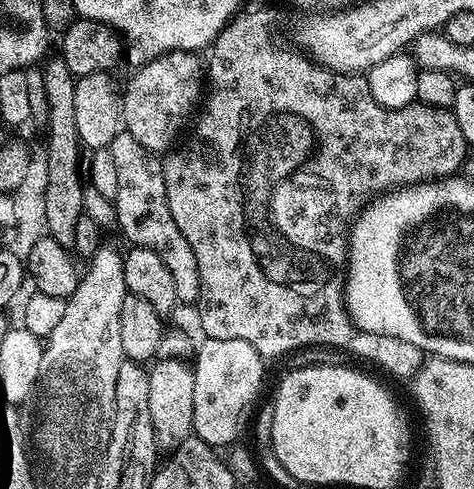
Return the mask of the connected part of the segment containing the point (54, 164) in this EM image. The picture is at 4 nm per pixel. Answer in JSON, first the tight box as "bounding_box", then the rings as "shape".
{"bounding_box":[41,55,84,247],"shape":[[[50,55],[41,66],[44,77],[45,94],[47,95],[46,144],[44,150],[48,157],[48,187],[45,188],[45,217],[48,218],[48,236],[56,243],[67,247],[73,246],[76,239],[76,222],[83,217],[84,177],[82,177],[82,153],[84,146],[76,129],[75,112],[75,76],[68,71],[61,55]]]}

